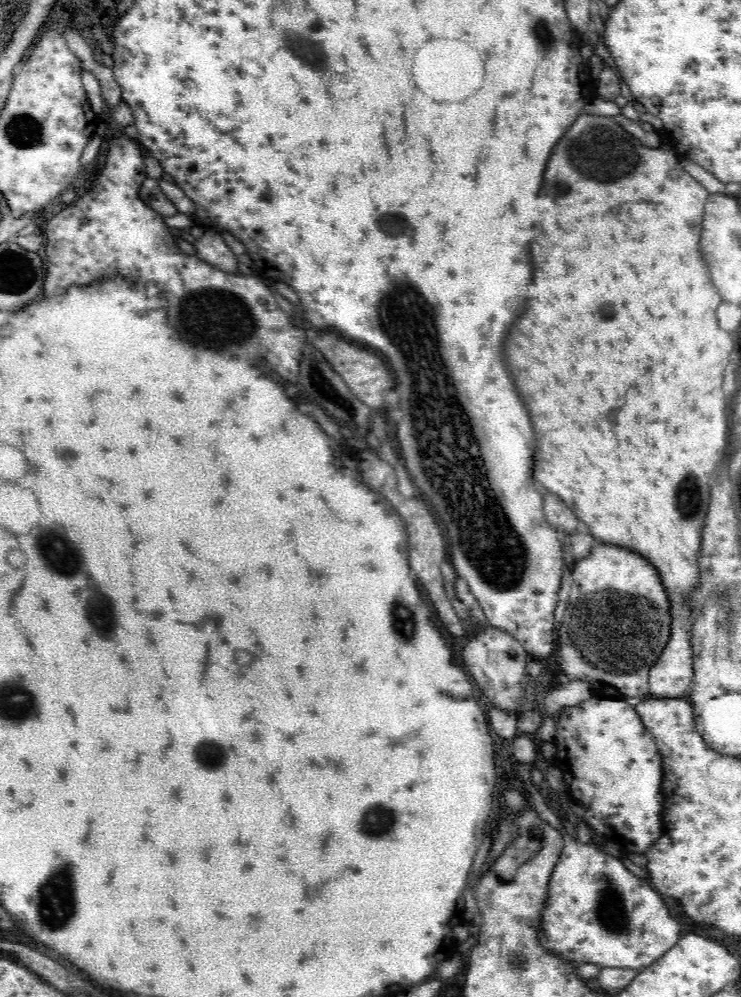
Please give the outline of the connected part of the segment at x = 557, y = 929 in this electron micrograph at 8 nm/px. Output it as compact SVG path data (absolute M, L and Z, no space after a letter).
M568 834L564 835L564 843L560 859L548 882L548 901L544 902L540 912L542 922L538 926L538 939L542 947L554 955L562 955L564 961L573 966L596 964L602 970L626 968L639 973L663 957L681 939L680 922L670 917L666 902L648 878L636 877L626 869L622 858L611 856L594 844L580 844Z

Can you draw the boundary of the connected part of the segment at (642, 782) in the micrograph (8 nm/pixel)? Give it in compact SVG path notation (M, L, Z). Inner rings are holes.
M592 695L588 700L562 709L558 718L553 743L557 748L552 764L561 770L572 799L585 810L584 822L594 831L622 844L632 853L645 854L664 836L662 759L652 733L644 725L635 707L624 698L600 698Z

